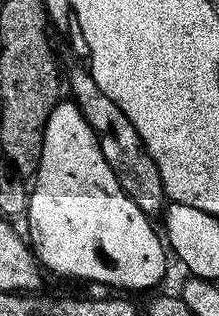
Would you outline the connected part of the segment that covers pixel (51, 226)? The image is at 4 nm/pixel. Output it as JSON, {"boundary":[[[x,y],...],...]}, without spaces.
{"boundary":[[[71,101],[57,103],[46,121],[46,133],[44,134],[44,144],[42,145],[42,153],[40,154],[40,168],[36,170],[34,182],[36,184],[31,184],[28,196],[26,212],[28,231],[26,230],[26,238],[29,244],[31,244],[32,252],[36,255],[37,263],[40,264],[45,272],[53,271],[54,274],[65,275],[68,279],[89,279],[92,283],[105,283],[108,287],[121,287],[124,290],[121,292],[124,293],[132,293],[128,291],[144,291],[147,287],[156,287],[163,281],[164,274],[168,271],[168,259],[170,263],[170,255],[166,250],[166,243],[162,238],[161,232],[157,228],[156,232],[152,228],[153,220],[149,216],[144,215],[142,209],[138,209],[138,205],[134,205],[134,201],[130,201],[130,197],[126,197],[122,185],[118,185],[114,173],[110,173],[110,165],[106,165],[106,157],[102,157],[102,149],[90,129],[90,125],[86,125],[86,117],[82,117],[82,113],[76,108],[75,103]]]}

